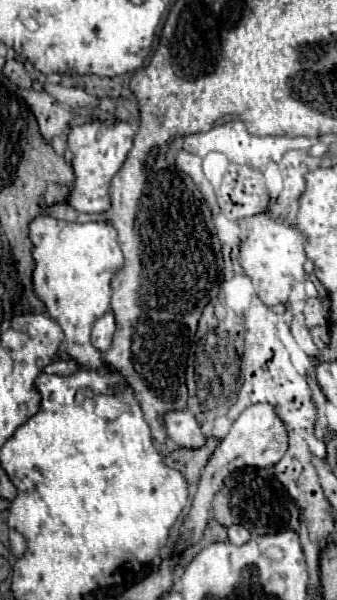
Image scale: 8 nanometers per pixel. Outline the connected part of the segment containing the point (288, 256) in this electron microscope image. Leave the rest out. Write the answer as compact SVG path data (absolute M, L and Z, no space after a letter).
M258 214L240 220L238 224L244 232L244 244L240 250L240 264L244 272L252 278L252 284L264 304L282 304L288 298L292 284L304 278L304 236L296 228L274 220L270 214Z

